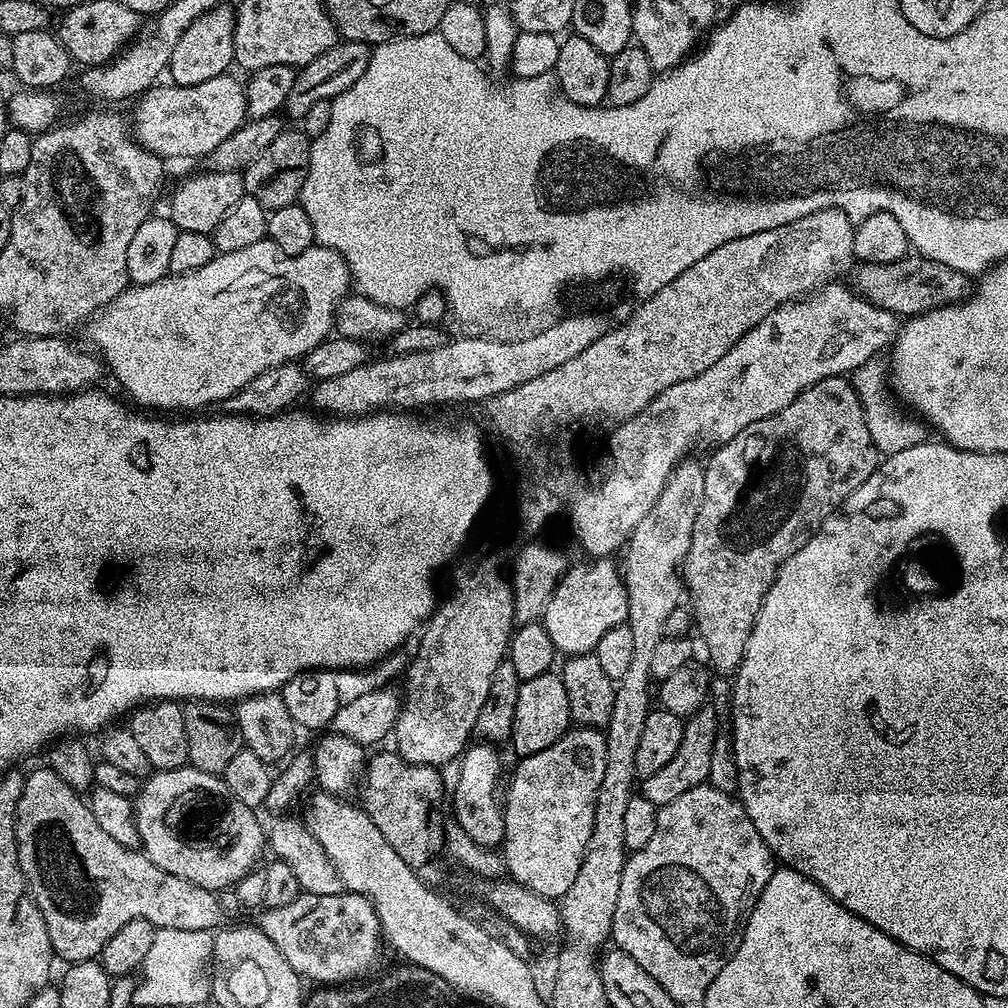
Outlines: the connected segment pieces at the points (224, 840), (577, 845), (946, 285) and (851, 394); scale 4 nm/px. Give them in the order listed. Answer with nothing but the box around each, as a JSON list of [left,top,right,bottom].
[[134,766,266,893],[502,727,606,898],[850,254,972,318],[684,375,882,678]]

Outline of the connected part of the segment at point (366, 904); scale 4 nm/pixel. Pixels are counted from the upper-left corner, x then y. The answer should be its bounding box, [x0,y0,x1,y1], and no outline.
[259,890,382,986]

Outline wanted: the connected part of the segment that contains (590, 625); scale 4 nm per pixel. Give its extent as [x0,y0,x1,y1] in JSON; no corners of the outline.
[542,558,629,656]

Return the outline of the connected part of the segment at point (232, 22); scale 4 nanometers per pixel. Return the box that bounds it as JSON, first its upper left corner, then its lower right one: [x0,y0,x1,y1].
[168,2,236,88]

